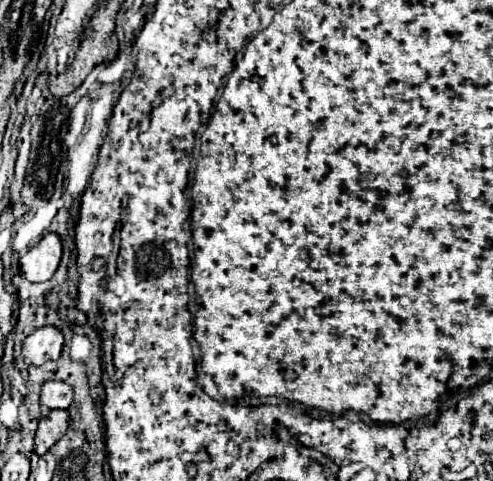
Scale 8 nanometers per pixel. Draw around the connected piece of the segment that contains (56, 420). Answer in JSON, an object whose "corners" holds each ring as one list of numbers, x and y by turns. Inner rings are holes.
{"corners":[[52,410,48,416,44,416,38,422,38,432,36,432,36,454,42,456,46,454,68,430,68,412,66,410]]}

